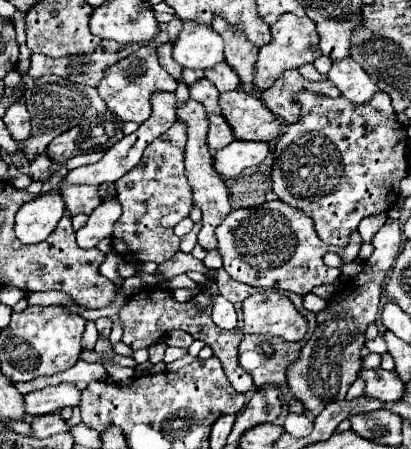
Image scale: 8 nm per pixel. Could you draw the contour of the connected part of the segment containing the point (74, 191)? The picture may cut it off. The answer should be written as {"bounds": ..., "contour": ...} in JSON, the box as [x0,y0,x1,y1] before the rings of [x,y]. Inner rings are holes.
{"bounds":[59,184,101,216],"contour":[[[63,184],[59,188],[59,194],[65,200],[65,208],[69,210],[71,216],[77,214],[91,214],[101,202],[101,194],[99,194],[99,186],[95,184]]]}

